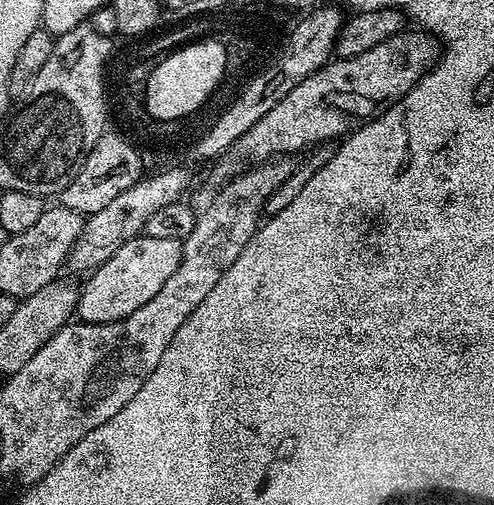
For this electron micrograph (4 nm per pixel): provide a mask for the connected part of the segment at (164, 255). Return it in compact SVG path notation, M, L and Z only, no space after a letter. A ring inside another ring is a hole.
M141 234L126 241L110 258L106 258L106 262L91 269L89 280L78 292L76 316L86 324L105 324L134 314L134 310L146 306L146 302L162 290L170 274L178 270L178 262L182 262L182 244L174 238L152 238Z

